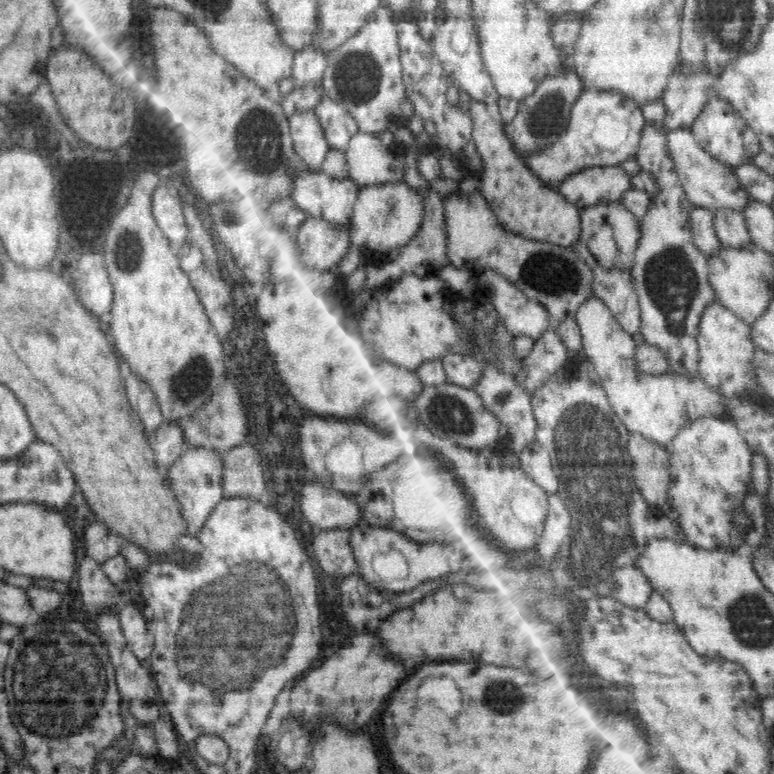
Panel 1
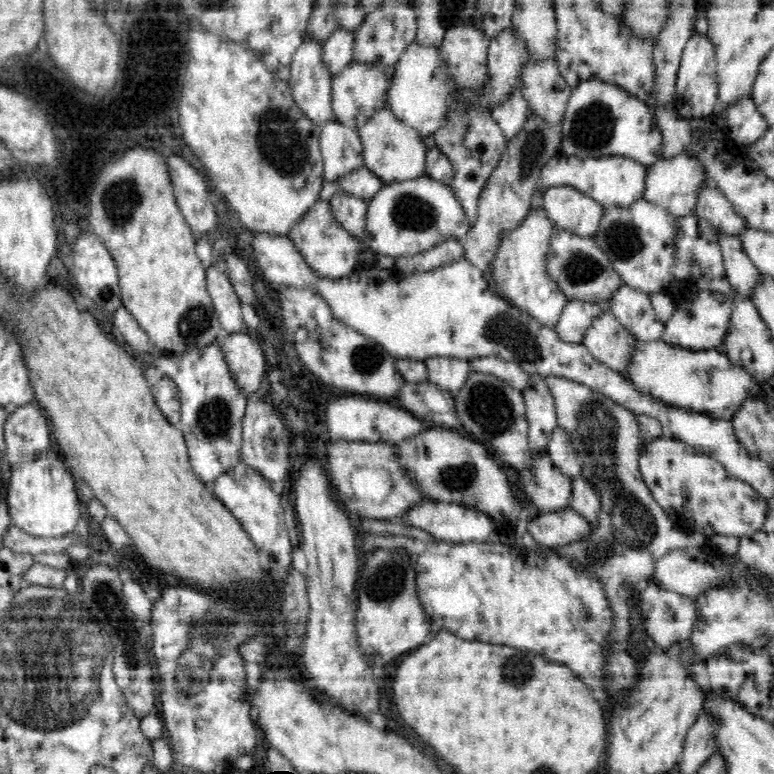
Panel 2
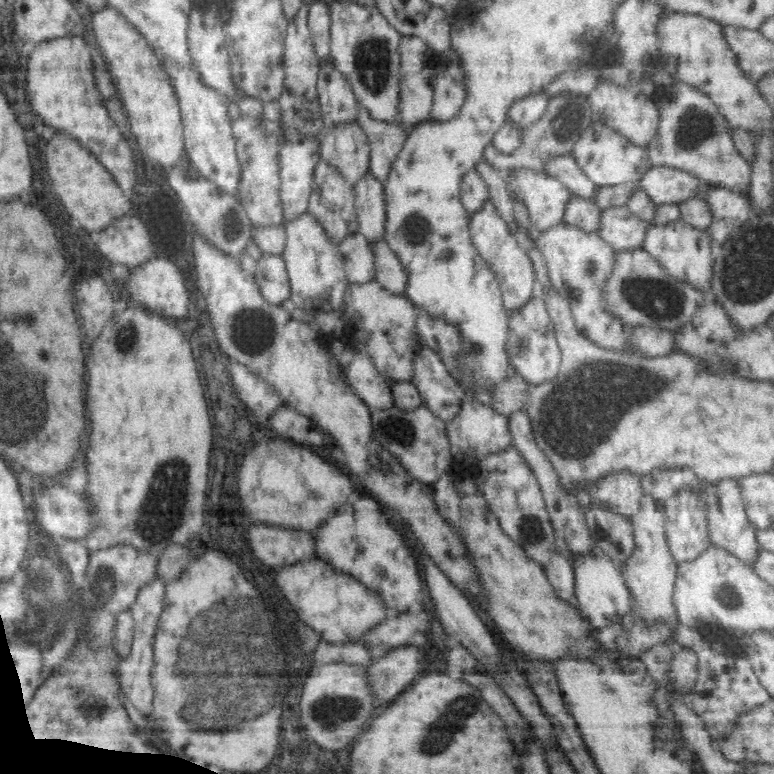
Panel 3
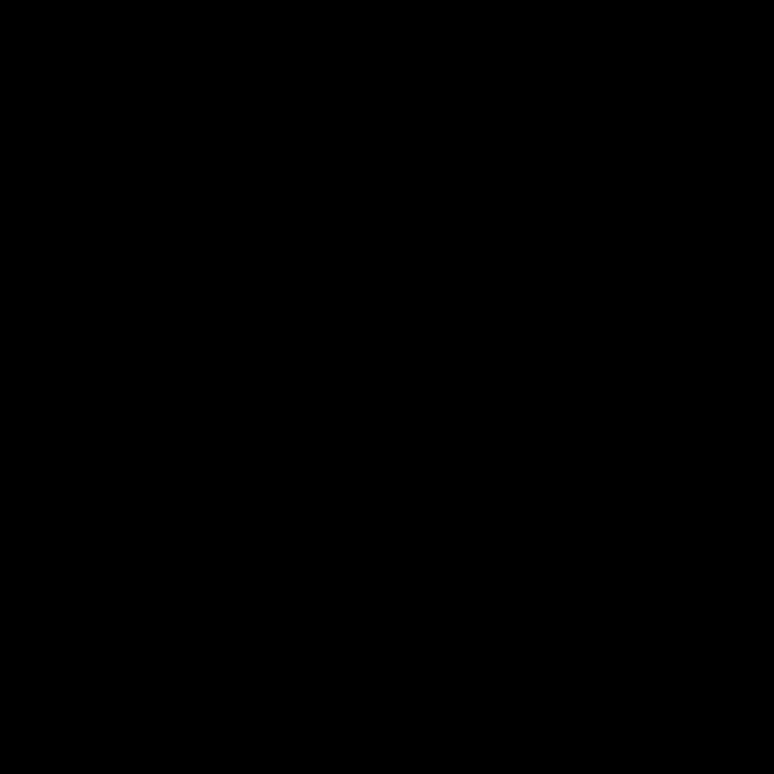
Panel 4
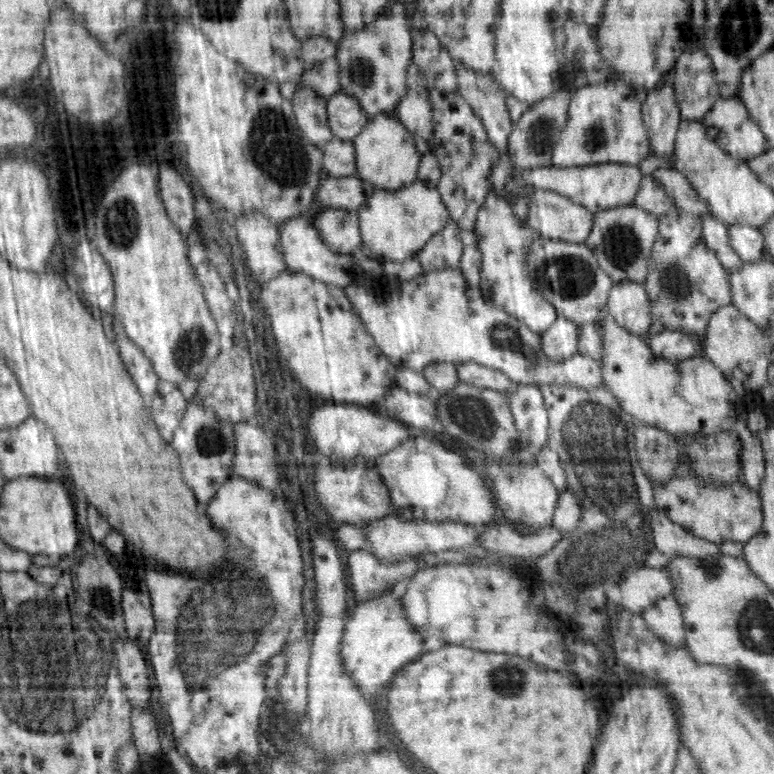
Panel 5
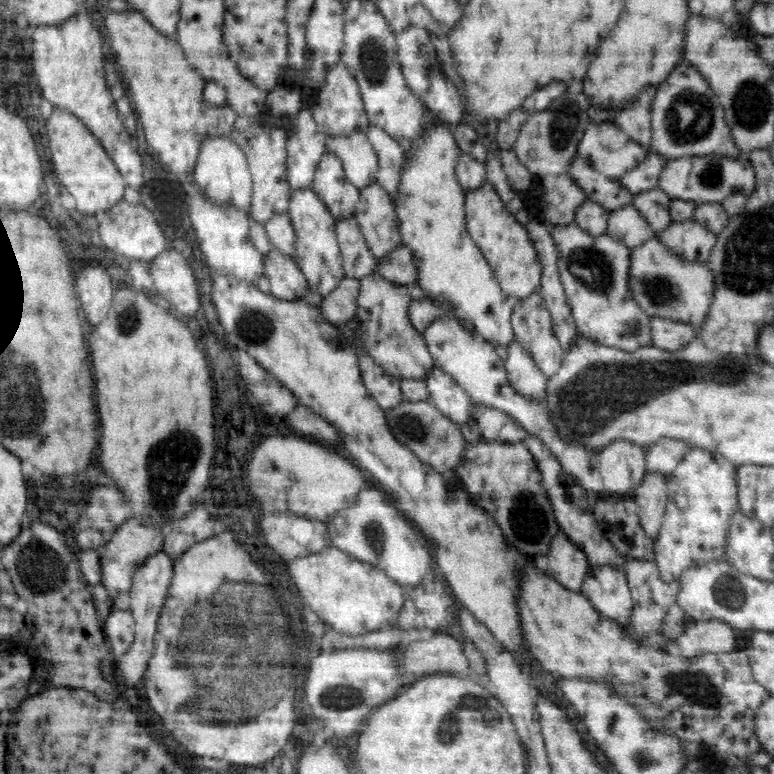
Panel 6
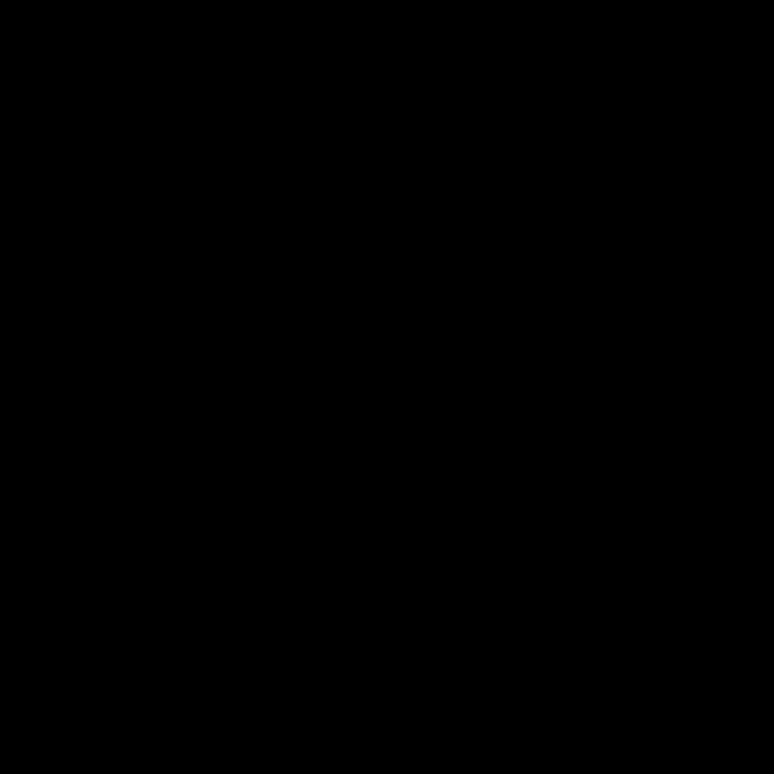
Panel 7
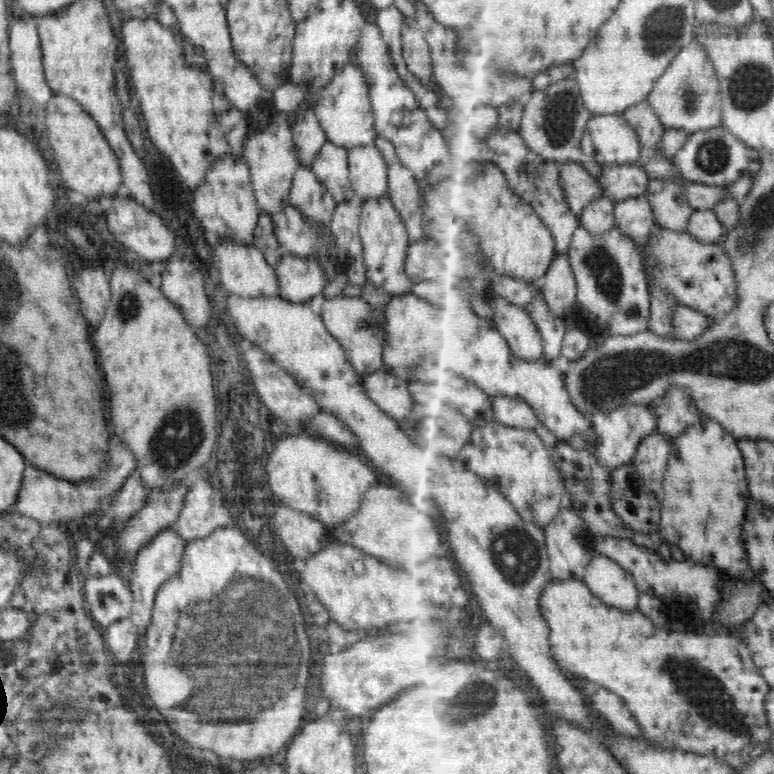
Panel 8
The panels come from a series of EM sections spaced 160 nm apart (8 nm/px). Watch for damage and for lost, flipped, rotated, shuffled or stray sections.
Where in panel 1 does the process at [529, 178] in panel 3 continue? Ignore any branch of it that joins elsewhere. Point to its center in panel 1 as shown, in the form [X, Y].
[597, 186]

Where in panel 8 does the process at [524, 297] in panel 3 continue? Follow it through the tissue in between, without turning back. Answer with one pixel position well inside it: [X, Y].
[515, 240]

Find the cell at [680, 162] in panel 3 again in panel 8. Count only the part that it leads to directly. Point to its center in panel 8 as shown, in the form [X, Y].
[687, 96]

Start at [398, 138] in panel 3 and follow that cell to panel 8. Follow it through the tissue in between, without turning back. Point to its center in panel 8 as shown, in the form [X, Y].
[403, 189]

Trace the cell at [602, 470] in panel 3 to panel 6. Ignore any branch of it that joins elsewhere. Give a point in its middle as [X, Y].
[716, 395]

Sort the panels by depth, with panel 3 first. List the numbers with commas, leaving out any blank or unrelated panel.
3, 6, 8, 1, 5, 2

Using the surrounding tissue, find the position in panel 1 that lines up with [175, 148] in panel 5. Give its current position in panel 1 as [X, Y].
[180, 153]

